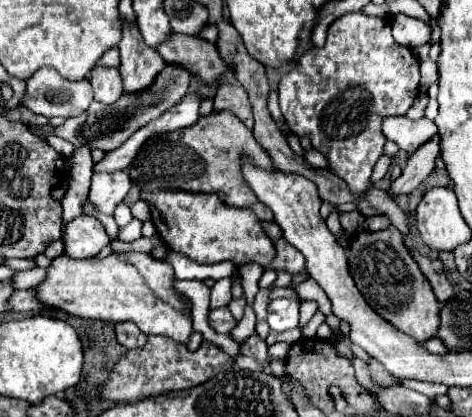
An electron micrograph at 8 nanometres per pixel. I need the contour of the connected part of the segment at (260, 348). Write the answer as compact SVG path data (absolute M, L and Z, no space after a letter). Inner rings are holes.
M255 332L253 336L245 338L245 342L241 344L241 352L247 352L247 356L253 356L257 358L259 362L265 362L267 360L267 344L263 338L259 338L259 334Z

